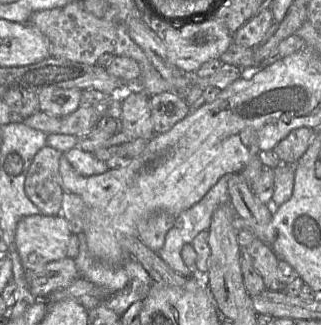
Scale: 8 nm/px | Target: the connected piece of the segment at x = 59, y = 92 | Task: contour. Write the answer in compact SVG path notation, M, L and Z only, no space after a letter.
M46 88L37 94L40 111L63 118L80 106L81 90L72 88Z

